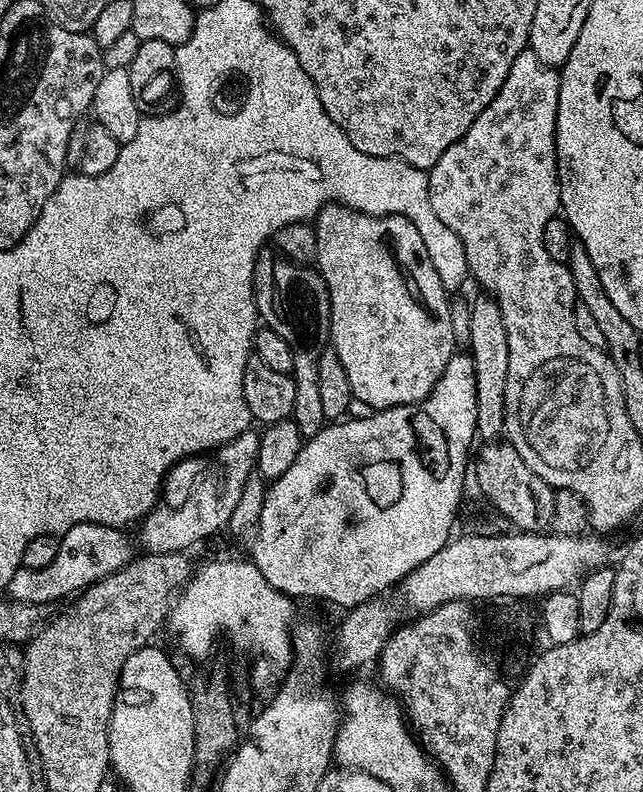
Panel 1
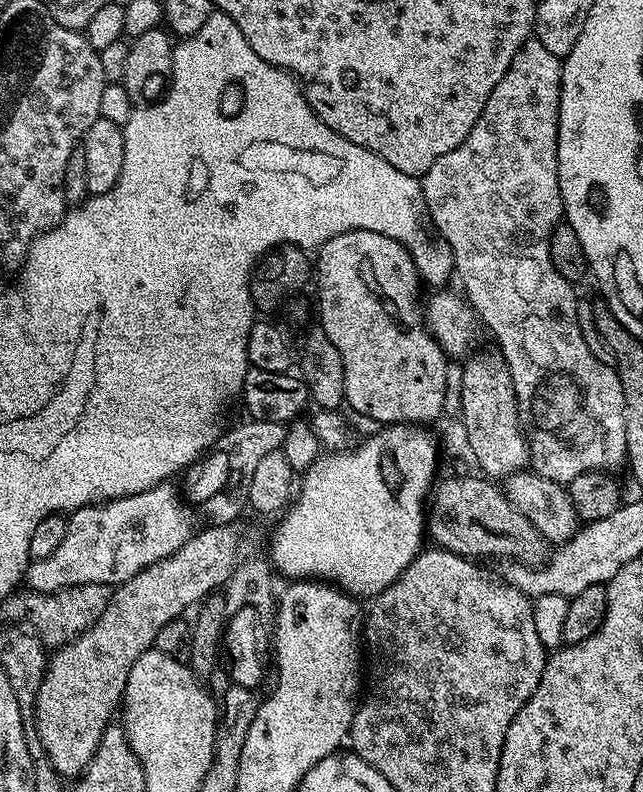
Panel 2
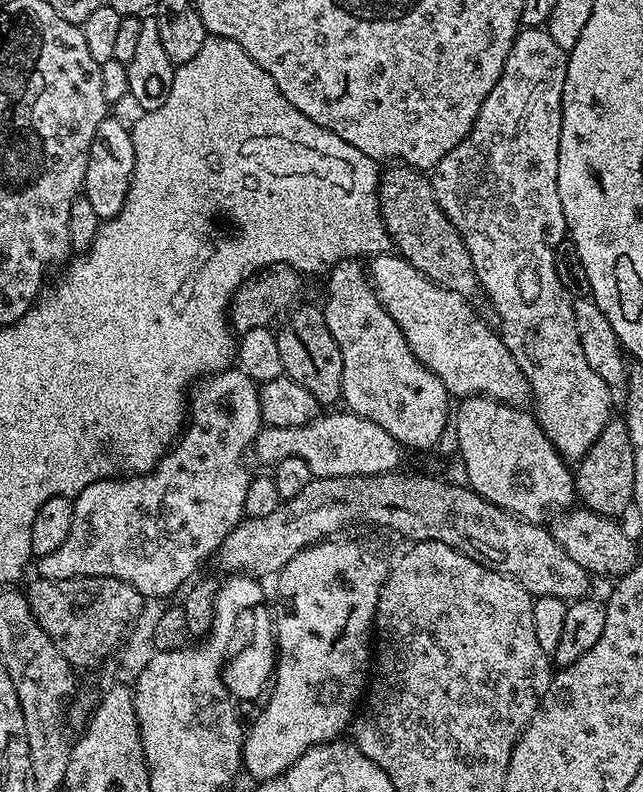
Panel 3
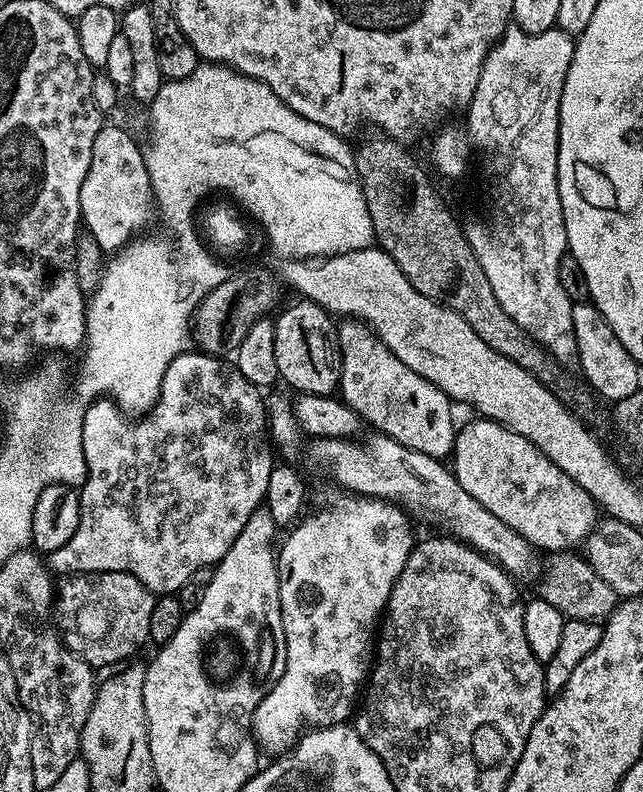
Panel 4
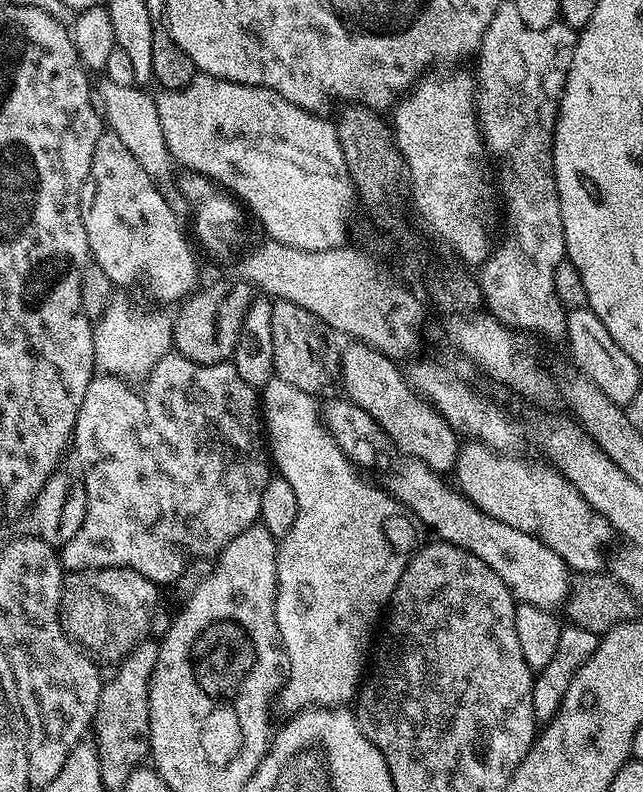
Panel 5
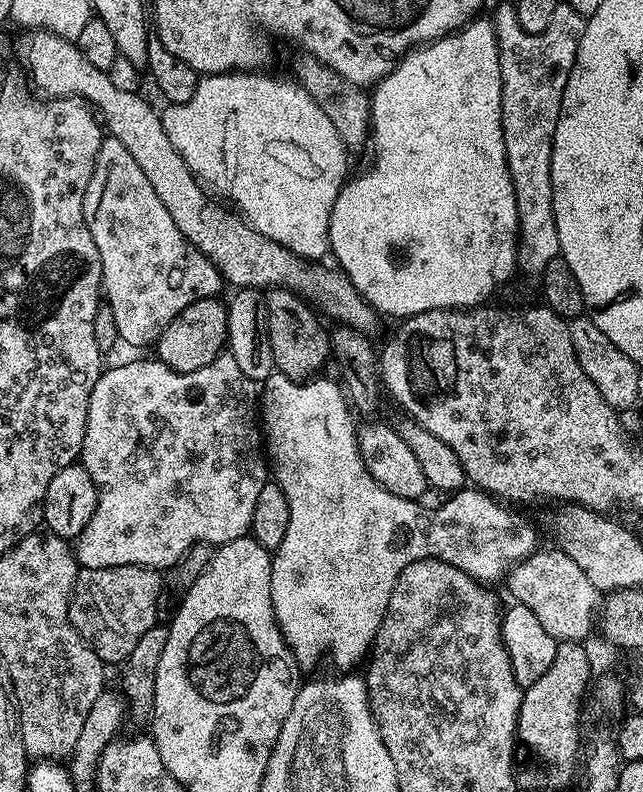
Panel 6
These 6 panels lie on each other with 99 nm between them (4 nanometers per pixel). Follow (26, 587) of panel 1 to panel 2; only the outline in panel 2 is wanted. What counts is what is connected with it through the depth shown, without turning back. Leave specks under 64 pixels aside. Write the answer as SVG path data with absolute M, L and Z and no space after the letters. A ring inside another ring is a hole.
M165 482L150 490L142 490L142 494L130 494L117 500L108 500L104 504L87 504L85 508L76 509L68 516L66 534L62 537L58 550L54 550L50 558L32 560L24 572L23 583L34 592L53 592L87 584L119 586L134 578L134 574L146 570L146 566L154 566L154 562L170 558L170 554L174 554L174 550L182 547L194 534L193 509L172 486Z

